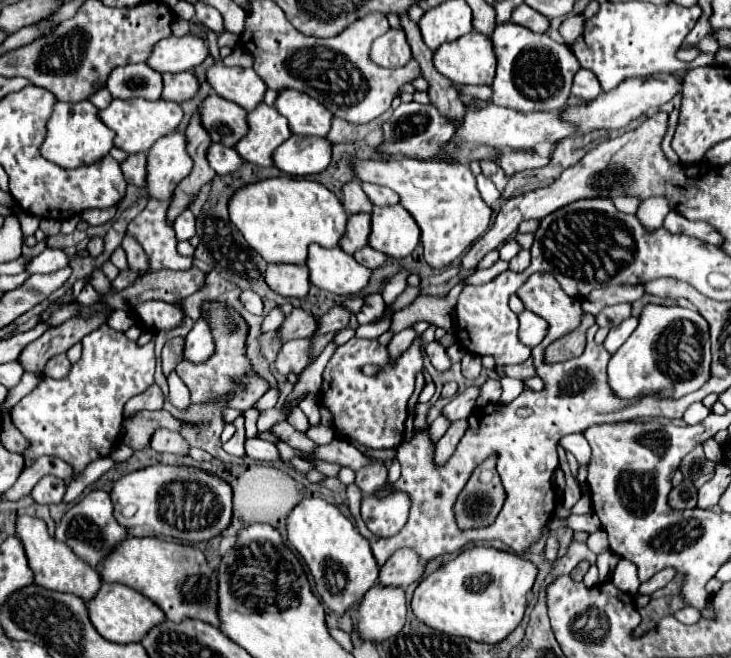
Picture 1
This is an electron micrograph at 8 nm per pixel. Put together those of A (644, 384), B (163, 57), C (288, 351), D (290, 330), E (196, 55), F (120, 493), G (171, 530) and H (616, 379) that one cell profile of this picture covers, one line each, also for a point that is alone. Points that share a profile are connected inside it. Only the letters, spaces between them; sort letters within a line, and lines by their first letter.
A H
B E
C
D
F G

